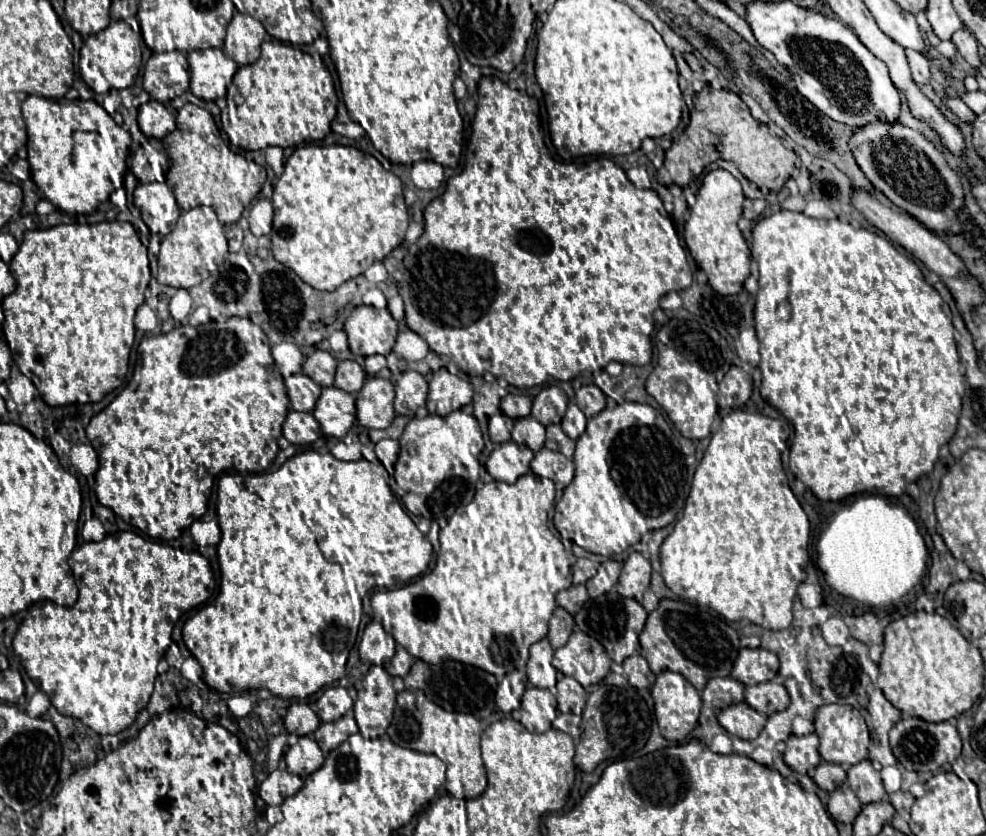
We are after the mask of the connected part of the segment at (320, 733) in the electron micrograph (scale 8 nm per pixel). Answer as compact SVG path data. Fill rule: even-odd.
M344 714L340 720L336 722L328 722L328 724L320 724L318 730L314 732L314 738L318 742L318 746L322 748L324 754L328 754L330 750L338 748L350 734L356 734L358 726L352 714Z

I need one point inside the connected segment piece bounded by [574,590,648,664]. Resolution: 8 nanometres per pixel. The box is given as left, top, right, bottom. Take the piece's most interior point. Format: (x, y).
(616, 622)

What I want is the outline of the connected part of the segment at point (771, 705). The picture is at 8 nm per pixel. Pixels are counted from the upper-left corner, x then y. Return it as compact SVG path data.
M764 682L748 686L744 692L744 700L762 714L774 714L786 710L790 706L790 696L784 684Z

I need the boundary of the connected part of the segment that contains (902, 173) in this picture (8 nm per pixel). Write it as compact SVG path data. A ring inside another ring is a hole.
M872 122L870 126L864 126L860 132L854 134L854 138L850 140L850 148L858 166L874 184L876 192L890 200L894 206L912 214L914 218L920 220L920 224L934 232L938 230L950 230L950 234L966 232L968 226L962 224L956 216L956 212L964 204L960 178L946 166L946 162L942 170L942 166L928 156L932 144L922 134L902 126L900 122L896 122L894 126L886 122Z

